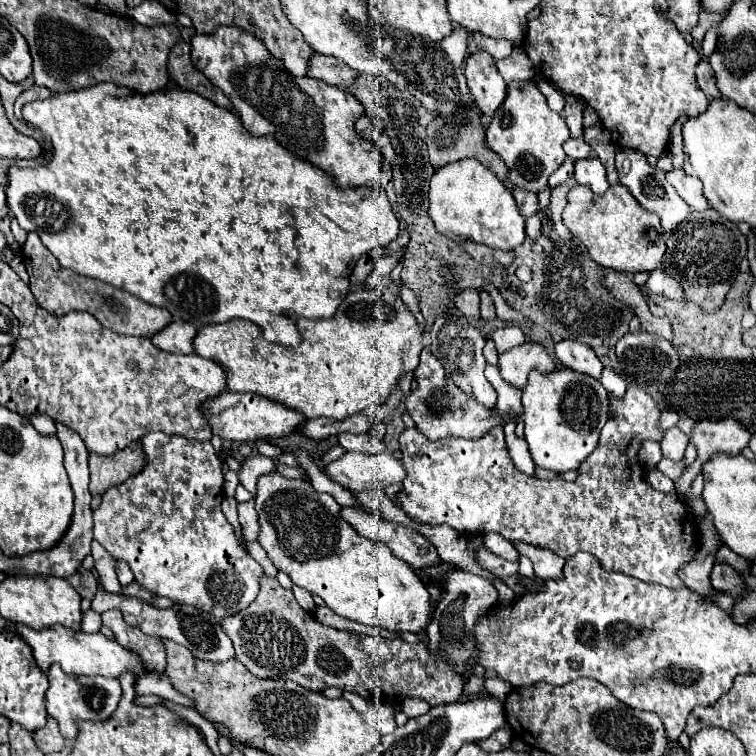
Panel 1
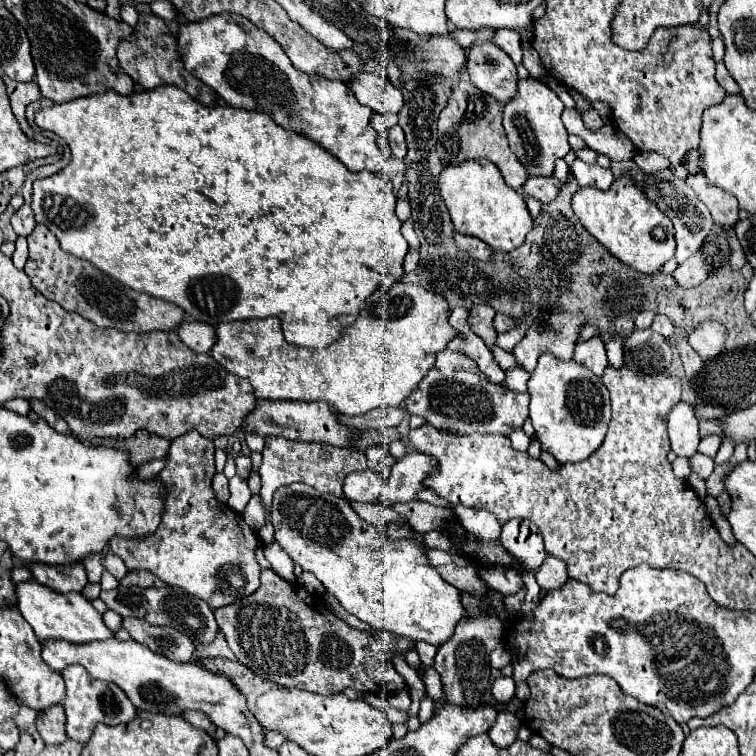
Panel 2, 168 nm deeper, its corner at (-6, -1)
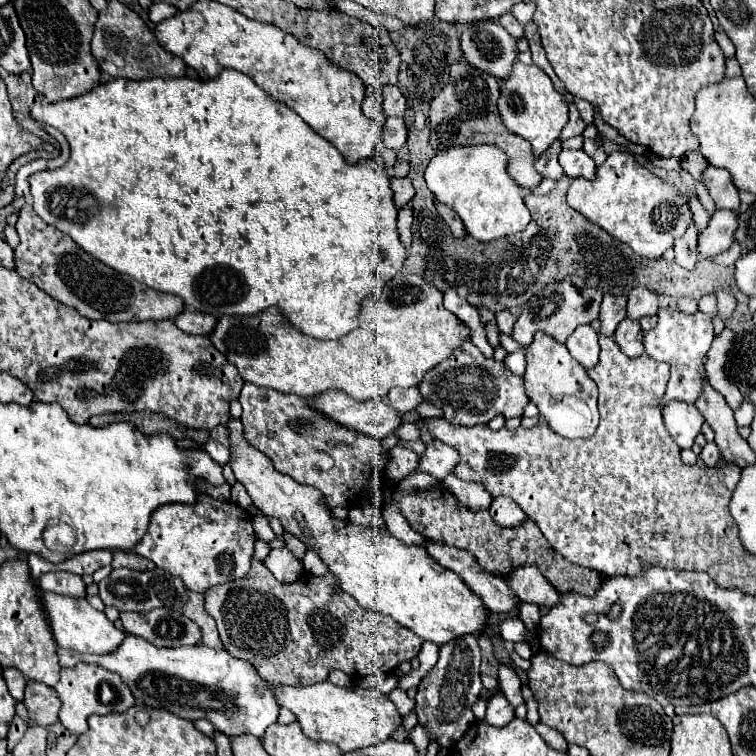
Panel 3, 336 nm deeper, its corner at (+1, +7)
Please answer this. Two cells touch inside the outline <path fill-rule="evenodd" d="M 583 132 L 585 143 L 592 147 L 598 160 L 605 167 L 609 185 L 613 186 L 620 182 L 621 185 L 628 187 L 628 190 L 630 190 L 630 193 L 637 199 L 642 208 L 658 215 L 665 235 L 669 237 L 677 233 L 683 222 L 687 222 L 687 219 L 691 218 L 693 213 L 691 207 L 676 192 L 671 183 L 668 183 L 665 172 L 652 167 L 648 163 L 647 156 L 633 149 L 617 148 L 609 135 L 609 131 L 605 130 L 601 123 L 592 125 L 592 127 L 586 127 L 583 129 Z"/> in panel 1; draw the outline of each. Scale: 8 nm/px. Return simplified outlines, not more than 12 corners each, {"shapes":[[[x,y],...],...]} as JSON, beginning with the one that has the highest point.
{"shapes":[[[597,123],[583,129],[584,141],[604,165],[609,185],[619,183],[617,147]],[[617,148],[615,167],[665,235],[691,218],[691,207],[647,156]]]}

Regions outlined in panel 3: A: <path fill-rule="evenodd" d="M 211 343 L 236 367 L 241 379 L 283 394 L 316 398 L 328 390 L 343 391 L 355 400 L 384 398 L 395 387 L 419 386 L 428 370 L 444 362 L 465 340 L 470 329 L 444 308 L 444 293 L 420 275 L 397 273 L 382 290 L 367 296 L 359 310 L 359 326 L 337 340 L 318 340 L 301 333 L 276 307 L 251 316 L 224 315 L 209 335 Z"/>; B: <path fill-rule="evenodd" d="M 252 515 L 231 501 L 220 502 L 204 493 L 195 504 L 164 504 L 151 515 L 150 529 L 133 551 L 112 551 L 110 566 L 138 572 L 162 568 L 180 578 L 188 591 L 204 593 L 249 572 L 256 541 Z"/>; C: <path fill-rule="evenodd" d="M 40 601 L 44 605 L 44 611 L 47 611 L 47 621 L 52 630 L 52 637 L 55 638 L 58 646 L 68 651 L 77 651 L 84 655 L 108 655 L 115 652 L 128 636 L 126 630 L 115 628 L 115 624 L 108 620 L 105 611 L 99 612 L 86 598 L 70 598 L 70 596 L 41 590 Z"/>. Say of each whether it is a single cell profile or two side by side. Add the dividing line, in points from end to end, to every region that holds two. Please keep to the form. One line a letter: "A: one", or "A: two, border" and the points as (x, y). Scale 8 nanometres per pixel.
A: one
B: two, border (132, 551), (150, 559), (155, 567)
C: one

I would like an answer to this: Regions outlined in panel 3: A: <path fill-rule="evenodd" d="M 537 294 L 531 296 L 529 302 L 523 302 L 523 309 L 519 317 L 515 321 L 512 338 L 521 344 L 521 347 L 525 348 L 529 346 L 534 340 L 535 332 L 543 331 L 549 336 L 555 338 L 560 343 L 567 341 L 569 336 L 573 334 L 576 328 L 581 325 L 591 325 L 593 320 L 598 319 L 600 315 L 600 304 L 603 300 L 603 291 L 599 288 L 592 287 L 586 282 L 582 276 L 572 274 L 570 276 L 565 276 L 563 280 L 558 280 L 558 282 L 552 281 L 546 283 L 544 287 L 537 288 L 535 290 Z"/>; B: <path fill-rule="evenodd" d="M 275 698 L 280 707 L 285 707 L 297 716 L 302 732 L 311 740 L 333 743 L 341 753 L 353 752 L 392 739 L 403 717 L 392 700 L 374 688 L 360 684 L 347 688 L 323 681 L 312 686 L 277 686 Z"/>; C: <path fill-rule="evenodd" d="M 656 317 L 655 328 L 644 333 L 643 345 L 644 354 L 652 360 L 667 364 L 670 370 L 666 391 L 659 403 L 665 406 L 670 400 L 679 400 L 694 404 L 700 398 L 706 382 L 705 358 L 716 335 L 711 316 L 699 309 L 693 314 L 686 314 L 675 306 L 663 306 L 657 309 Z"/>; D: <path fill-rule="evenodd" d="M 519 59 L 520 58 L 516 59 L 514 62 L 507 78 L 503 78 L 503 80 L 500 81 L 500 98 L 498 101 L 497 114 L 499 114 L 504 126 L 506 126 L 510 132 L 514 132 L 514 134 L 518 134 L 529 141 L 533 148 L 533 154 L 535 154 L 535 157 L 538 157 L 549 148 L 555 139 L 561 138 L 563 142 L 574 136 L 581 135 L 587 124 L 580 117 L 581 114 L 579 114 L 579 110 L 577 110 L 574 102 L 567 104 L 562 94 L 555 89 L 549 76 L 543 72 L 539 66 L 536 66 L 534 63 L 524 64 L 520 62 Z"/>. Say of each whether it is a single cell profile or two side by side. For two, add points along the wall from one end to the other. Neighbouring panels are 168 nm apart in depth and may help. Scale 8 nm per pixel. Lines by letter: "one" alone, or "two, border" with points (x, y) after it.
A: one
B: one
C: one
D: two, border (568, 104), (567, 122), (558, 134), (559, 137)

